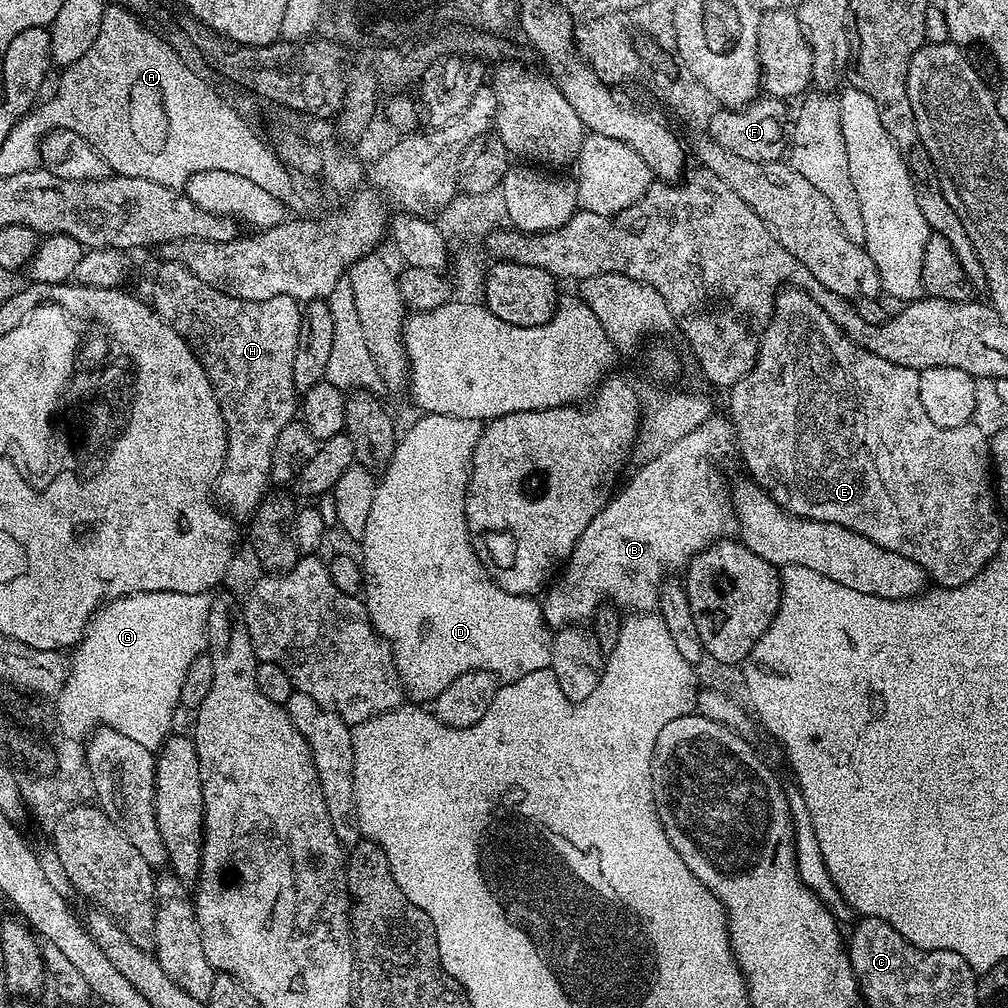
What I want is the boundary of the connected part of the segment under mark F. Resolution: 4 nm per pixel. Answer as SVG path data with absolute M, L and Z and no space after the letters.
M767 94L751 100L745 108L720 106L710 118L706 132L714 138L714 142L718 142L718 146L738 154L738 158L746 158L746 162L780 160L786 152L786 125L790 120L788 107L785 101Z

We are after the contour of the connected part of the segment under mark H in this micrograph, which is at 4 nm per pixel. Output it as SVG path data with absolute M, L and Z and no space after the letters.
M164 262L156 272L150 303L184 340L187 340L200 365L206 370L216 391L228 435L224 468L218 481L218 500L233 517L251 518L270 491L271 456L275 439L282 428L294 420L298 412L298 391L294 384L294 356L298 345L301 305L294 298L279 296L262 302L250 302L222 294L214 286L206 286L202 278L190 274L181 264Z

